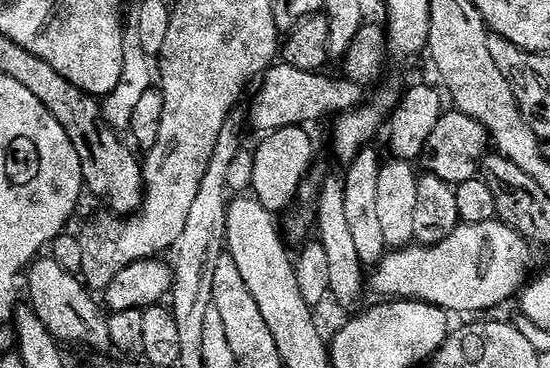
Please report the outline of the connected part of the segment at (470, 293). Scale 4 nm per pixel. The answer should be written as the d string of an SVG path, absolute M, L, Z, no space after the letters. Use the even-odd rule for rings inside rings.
M499 218L481 223L461 223L442 241L431 245L409 245L385 254L384 258L375 264L373 271L376 272L373 275L371 272L370 287L378 294L384 295L380 297L387 297L392 301L433 303L435 307L442 307L449 313L488 311L521 290L525 282L524 274L528 271L528 262L532 259L531 250L533 251L533 248L528 240L500 222Z

